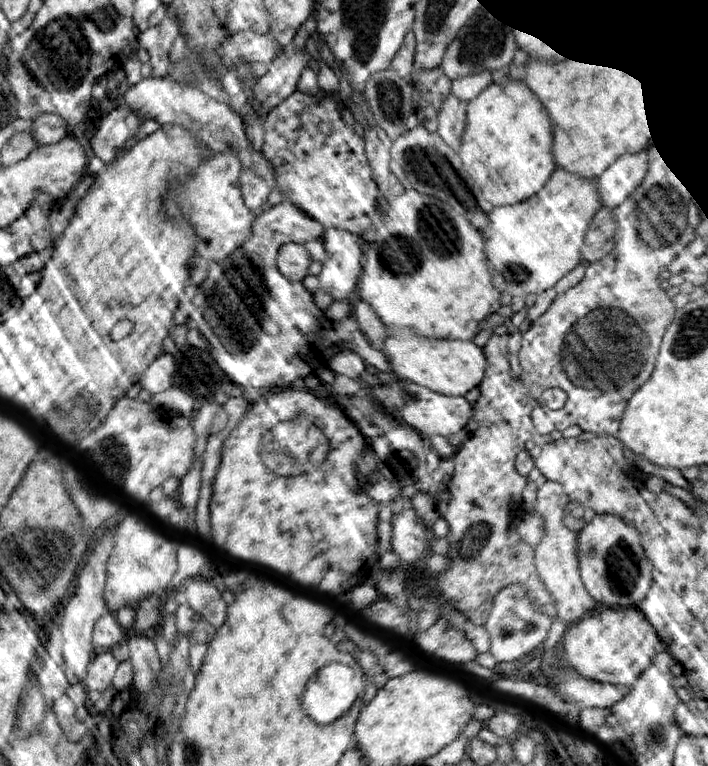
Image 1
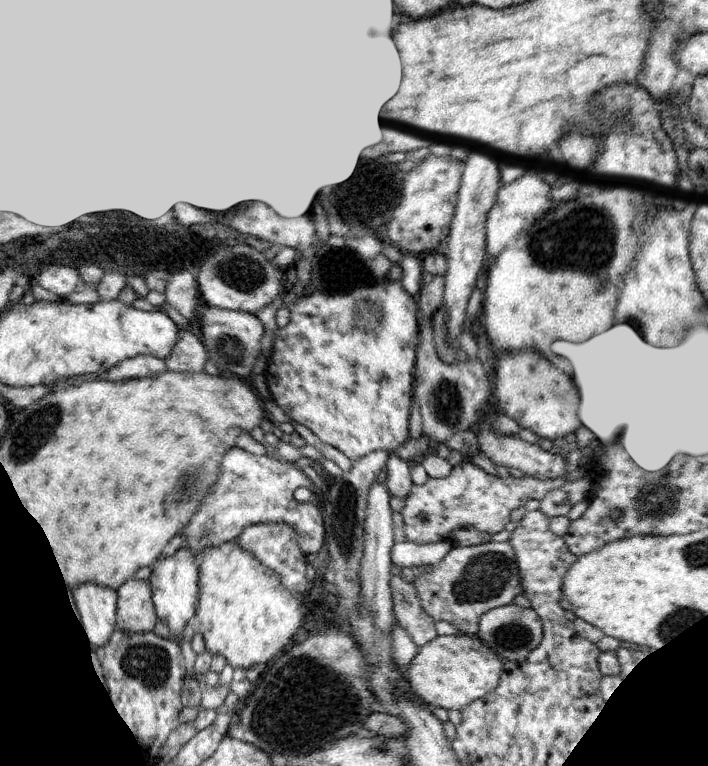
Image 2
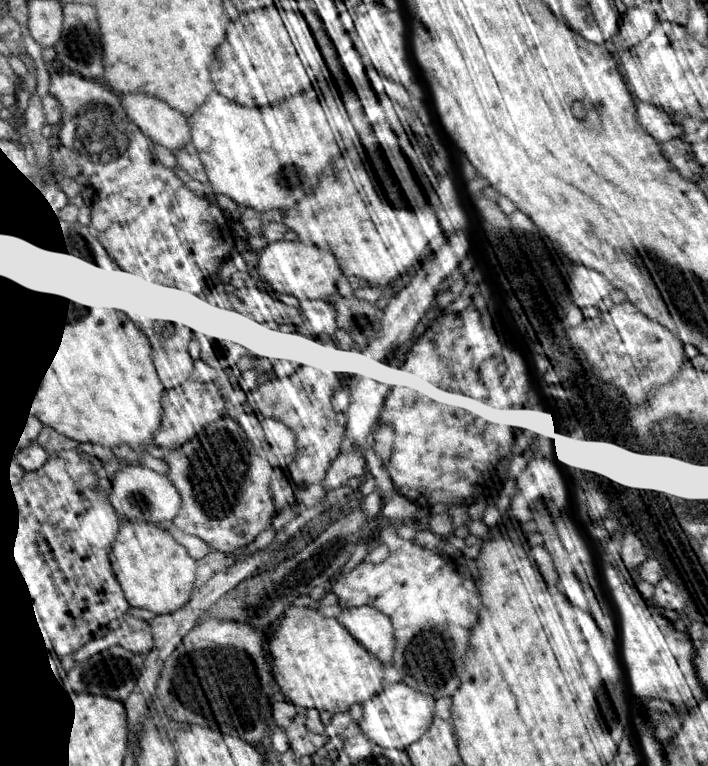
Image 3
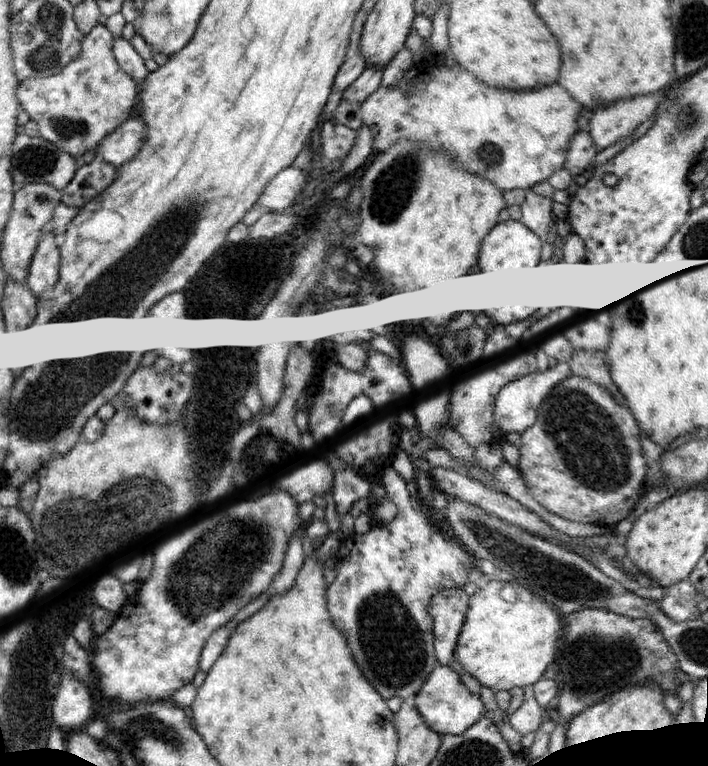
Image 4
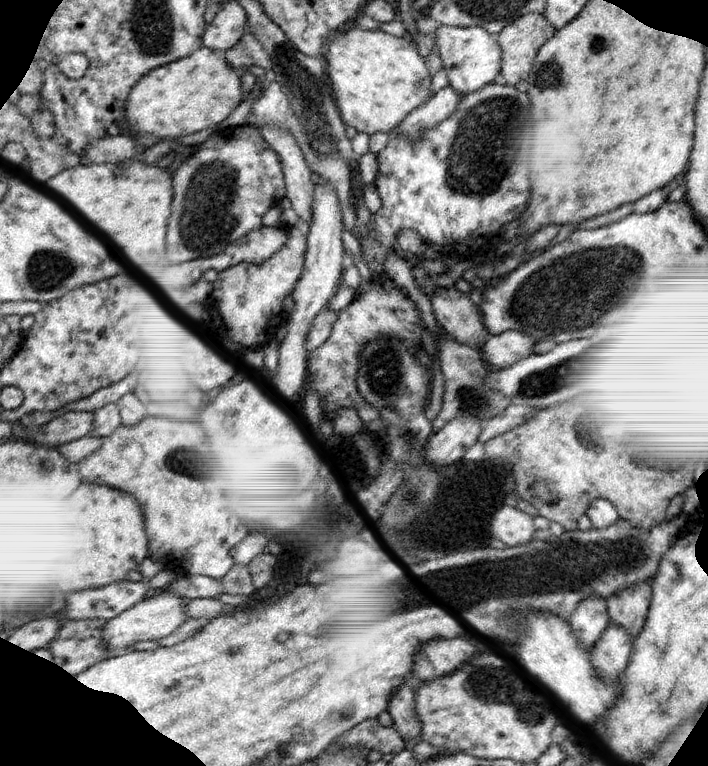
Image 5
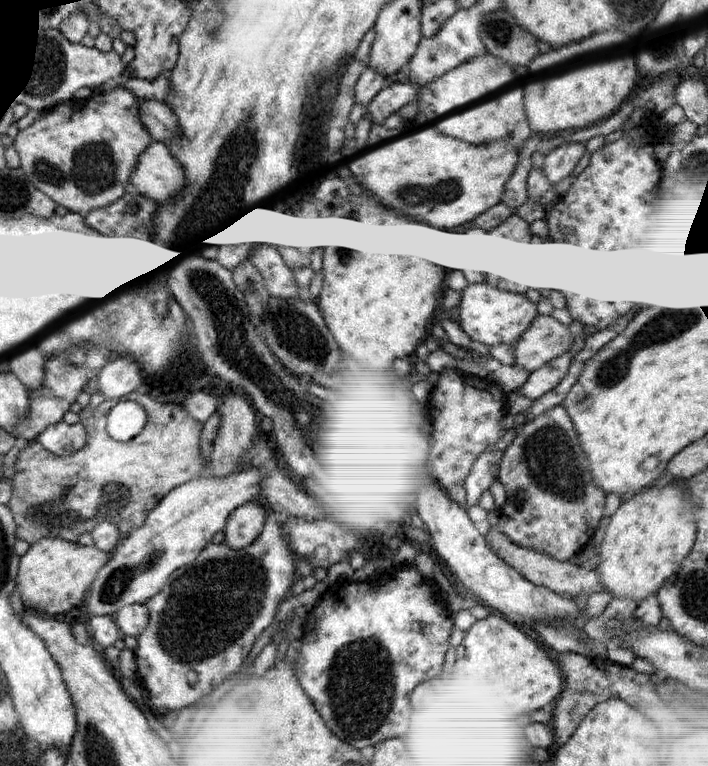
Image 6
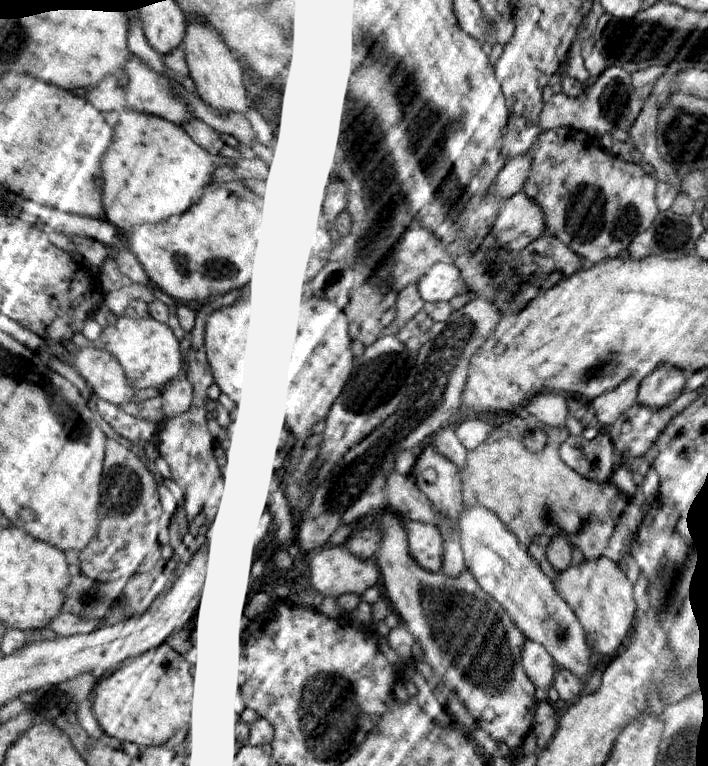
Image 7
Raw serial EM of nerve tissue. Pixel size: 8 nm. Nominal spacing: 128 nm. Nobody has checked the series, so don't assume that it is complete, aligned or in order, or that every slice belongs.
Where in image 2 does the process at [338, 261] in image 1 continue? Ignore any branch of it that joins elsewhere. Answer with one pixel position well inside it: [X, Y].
[520, 203]

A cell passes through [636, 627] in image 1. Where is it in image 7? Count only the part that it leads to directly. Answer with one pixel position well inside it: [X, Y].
[26, 581]

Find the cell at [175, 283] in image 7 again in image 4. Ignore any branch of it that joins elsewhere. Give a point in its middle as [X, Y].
[506, 140]

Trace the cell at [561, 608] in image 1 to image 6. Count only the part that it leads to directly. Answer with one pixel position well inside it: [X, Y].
[552, 506]

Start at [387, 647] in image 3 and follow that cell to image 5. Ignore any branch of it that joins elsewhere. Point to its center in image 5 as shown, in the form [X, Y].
[440, 105]

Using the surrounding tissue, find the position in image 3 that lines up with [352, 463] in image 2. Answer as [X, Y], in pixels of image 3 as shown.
[390, 484]

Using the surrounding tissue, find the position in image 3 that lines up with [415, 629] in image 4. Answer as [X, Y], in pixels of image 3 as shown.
[408, 641]

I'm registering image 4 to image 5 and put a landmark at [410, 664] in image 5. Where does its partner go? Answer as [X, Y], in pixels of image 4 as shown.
[164, 126]

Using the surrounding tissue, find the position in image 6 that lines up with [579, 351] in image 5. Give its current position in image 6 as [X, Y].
[171, 557]

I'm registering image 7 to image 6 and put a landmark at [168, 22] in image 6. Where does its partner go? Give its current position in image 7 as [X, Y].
[510, 73]

